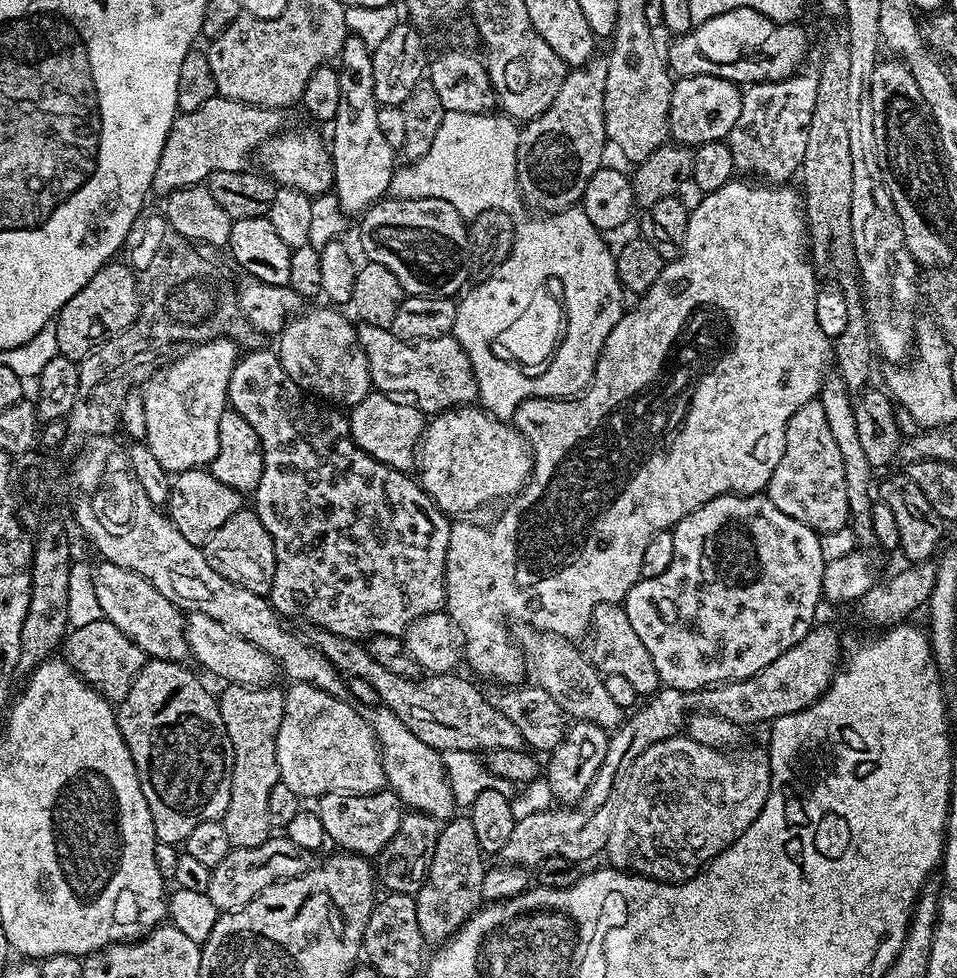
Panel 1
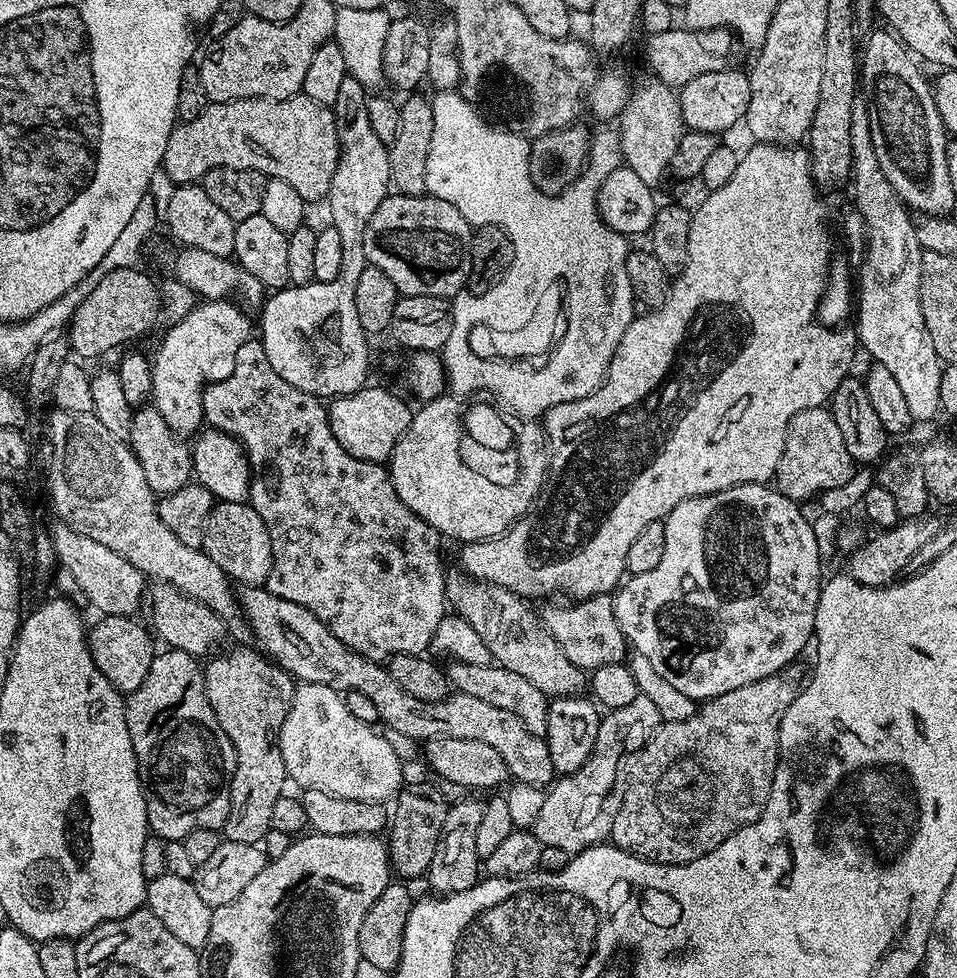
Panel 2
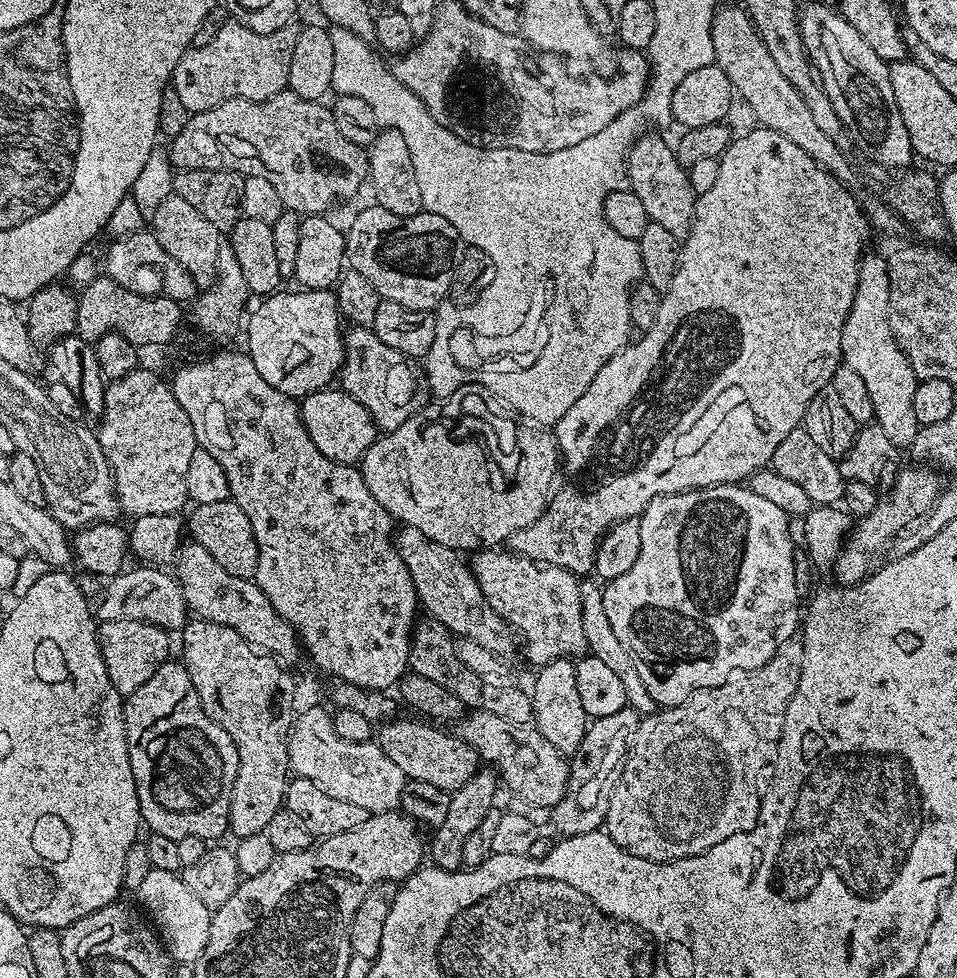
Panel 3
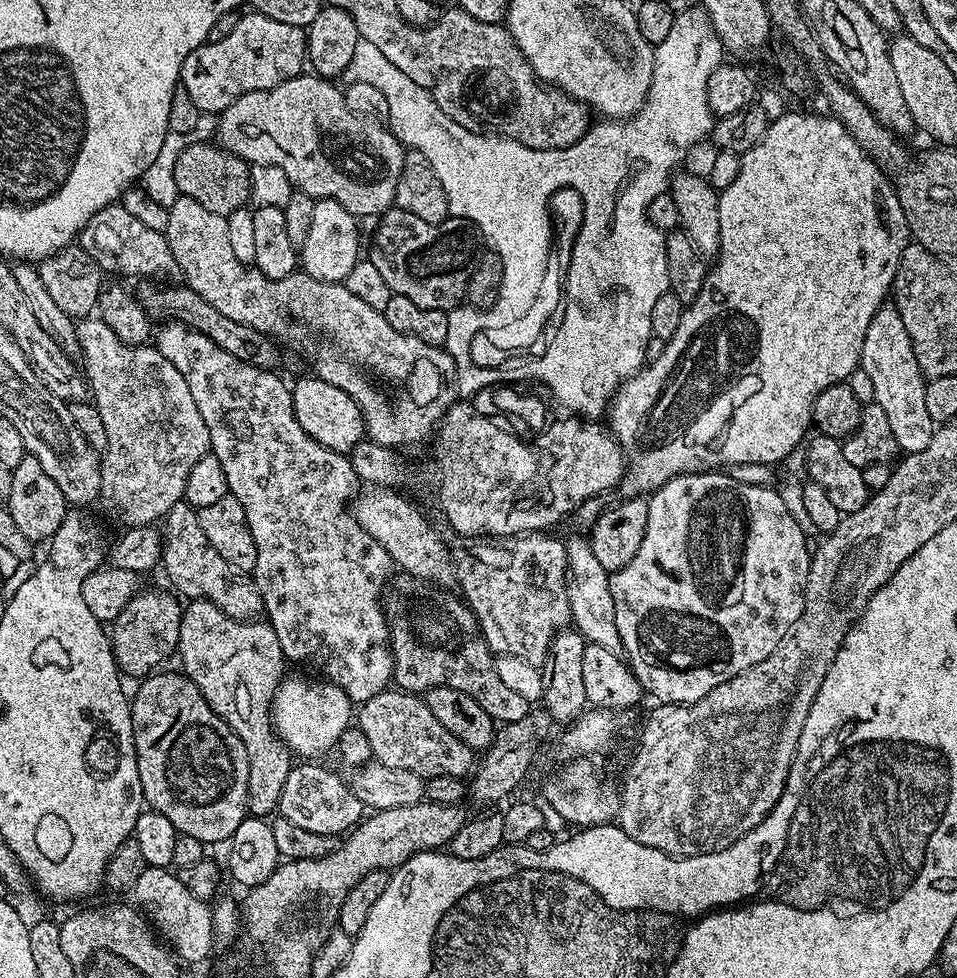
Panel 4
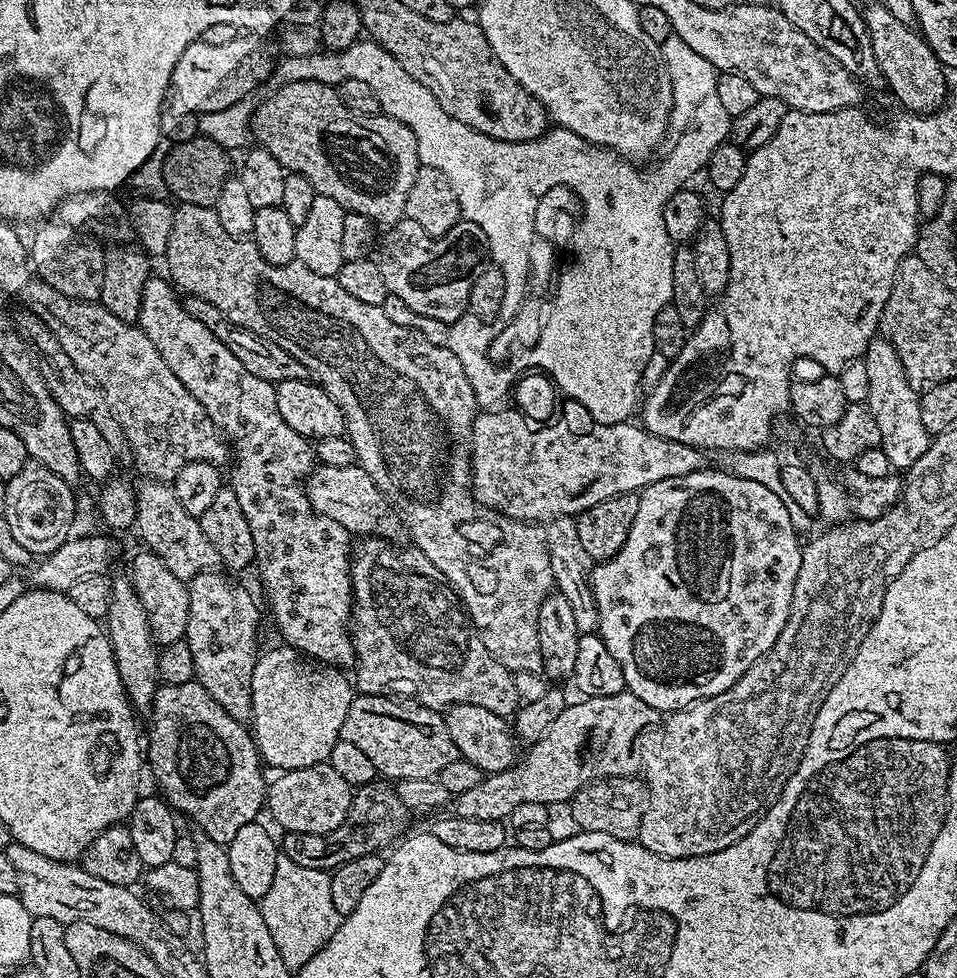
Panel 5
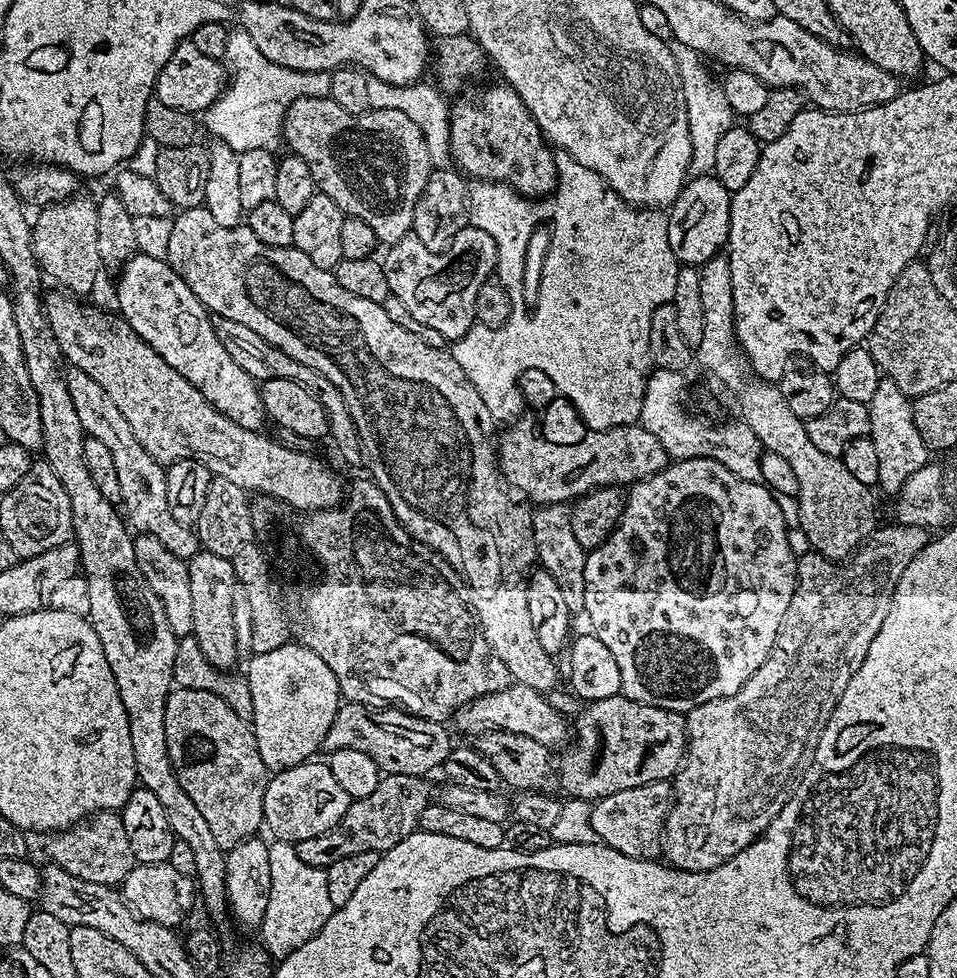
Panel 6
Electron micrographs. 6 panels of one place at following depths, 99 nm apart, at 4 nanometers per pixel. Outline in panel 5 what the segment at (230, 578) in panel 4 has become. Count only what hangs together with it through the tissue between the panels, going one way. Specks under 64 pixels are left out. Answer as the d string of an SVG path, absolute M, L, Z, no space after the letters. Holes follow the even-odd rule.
M149 479L148 484L135 489L136 523L135 531L140 531L144 539L143 547L153 552L179 580L190 581L198 574L213 571L220 564L218 550L210 546L206 534L202 534L202 526L197 517L186 514L182 510L182 502L178 502L176 491L171 483Z

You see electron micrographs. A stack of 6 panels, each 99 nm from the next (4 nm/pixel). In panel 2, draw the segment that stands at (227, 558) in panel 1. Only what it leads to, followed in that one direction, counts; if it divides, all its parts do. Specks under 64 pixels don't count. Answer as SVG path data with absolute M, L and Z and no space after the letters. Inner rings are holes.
M220 502L213 507L204 524L202 550L218 562L229 580L240 586L263 585L272 569L272 543L268 527L248 502Z

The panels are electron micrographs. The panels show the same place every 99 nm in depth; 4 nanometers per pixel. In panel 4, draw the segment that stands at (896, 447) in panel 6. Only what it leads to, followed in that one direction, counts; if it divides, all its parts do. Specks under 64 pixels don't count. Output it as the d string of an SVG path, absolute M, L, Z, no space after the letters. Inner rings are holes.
M877 313L871 324L866 328L866 338L862 342L862 354L860 355L859 369L870 379L872 388L871 399L881 406L887 415L888 426L898 442L901 453L907 454L926 450L936 429L936 422L927 413L925 400L925 386L927 381L924 379L923 372L918 366L917 359L914 358L914 350L910 342L909 335L906 334L905 326L895 317L884 317L883 313Z

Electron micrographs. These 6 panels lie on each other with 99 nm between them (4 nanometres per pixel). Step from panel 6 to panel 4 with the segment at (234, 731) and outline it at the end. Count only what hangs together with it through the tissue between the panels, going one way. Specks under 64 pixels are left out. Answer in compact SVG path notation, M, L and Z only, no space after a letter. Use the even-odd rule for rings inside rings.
M157 670L141 679L140 684L136 688L136 697L131 697L132 706L132 733L134 734L134 746L136 747L136 761L138 762L138 778L142 782L142 794L144 795L144 803L151 811L158 814L166 814L166 818L170 818L170 822L174 822L177 833L181 836L189 836L190 838L198 838L205 846L212 846L221 840L227 842L232 839L234 830L238 830L238 826L249 815L248 811L248 783L250 782L250 766L248 765L248 755L246 754L246 746L242 746L242 738L238 738L238 734L234 734L234 730L228 723L218 714L214 714L214 710L210 710L210 706L206 702L206 698L202 698L202 694L198 690L198 686L194 686L191 678L184 675L183 671L164 672L165 670Z

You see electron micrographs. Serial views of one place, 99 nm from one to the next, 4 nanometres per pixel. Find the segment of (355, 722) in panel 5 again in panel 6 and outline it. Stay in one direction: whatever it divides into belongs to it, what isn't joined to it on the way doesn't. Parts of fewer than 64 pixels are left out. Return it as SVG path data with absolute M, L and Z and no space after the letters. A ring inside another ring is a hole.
M341 703L330 730L326 732L323 743L325 753L334 750L362 750L370 754L379 766L381 773L410 774L427 777L443 765L444 759L454 747L454 741L448 737L443 723L427 720L396 706L373 706L371 703ZM376 707L376 708L372 708Z

